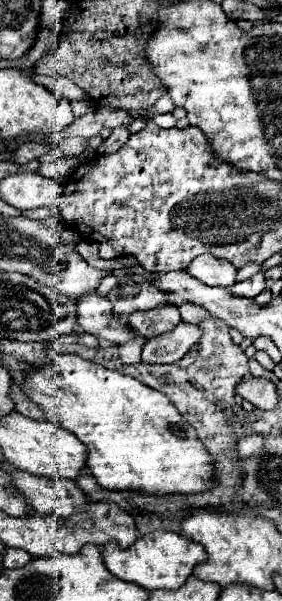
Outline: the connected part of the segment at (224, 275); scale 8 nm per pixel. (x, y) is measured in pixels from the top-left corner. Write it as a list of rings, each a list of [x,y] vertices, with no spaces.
[[[201,254],[197,258],[193,258],[193,262],[185,268],[187,274],[191,274],[193,278],[201,280],[207,286],[233,286],[235,284],[235,274],[237,268],[231,266],[231,262],[223,262],[211,254]]]

